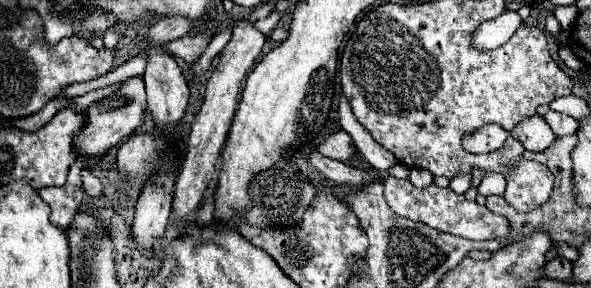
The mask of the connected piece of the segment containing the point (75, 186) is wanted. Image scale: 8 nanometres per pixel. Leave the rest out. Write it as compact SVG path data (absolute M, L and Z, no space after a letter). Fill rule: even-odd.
M78 157L70 167L68 181L62 187L42 187L40 197L52 207L50 219L58 227L66 229L74 219L78 207L82 205L82 185L80 171L88 163L88 157Z

